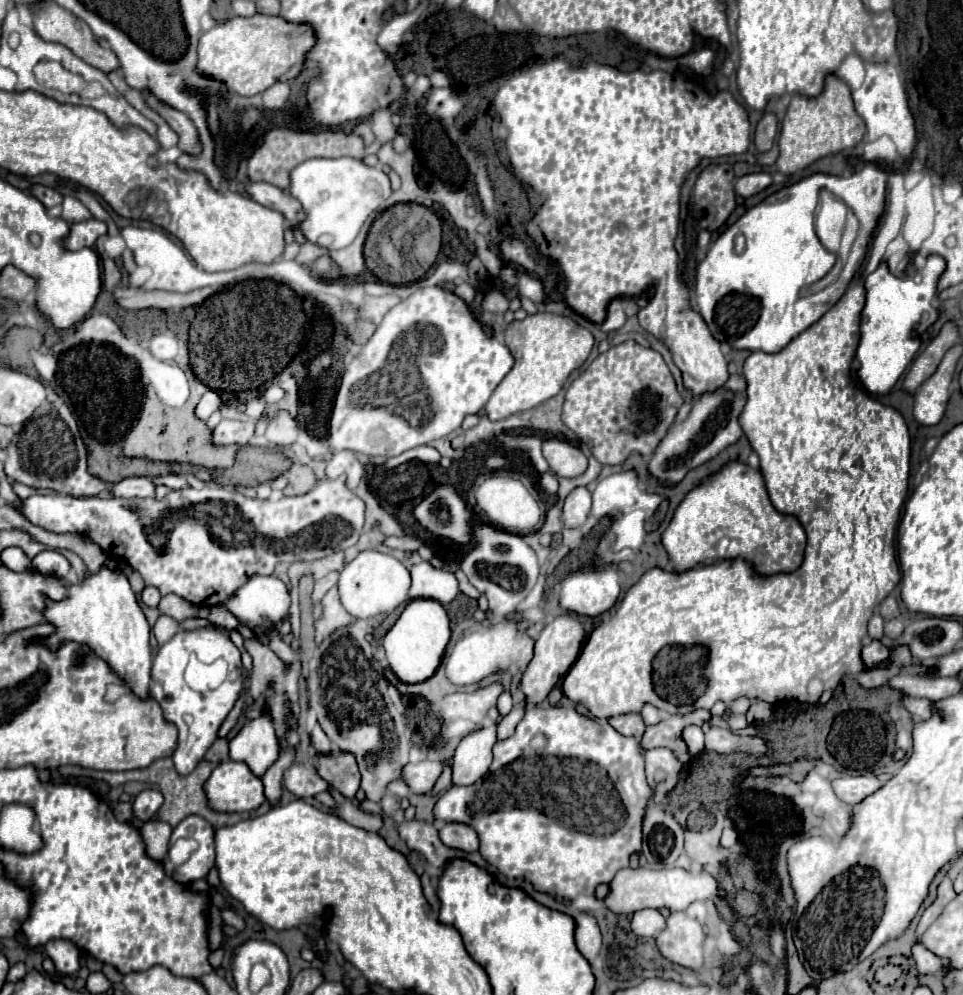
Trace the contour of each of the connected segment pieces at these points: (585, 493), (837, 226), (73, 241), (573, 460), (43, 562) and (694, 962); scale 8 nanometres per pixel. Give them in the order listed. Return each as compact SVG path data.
M580 485L580 487L572 489L570 495L566 497L564 511L562 511L564 525L566 527L580 527L590 513L590 505L592 505L592 495L590 495L588 487Z
M828 191L820 193L820 221L818 221L818 235L820 235L820 243L832 251L838 253L840 251L840 239L844 233L844 225L846 225L846 215L848 215L848 205L844 205L844 201L840 201L838 197L834 197Z
M88 219L88 221L78 221L70 225L68 241L64 241L64 249L78 251L82 247L94 247L96 239L106 233L106 223L98 219Z
M546 439L542 443L542 453L552 473L558 477L578 477L586 471L586 455L564 439Z
M46 549L46 551L38 553L32 559L32 565L34 565L34 569L38 573L52 575L52 577L60 577L60 579L70 571L68 559L60 551L56 551L56 549Z
M672 913L666 929L656 937L660 953L686 969L700 971L704 965L704 929L698 921L688 919L686 913Z

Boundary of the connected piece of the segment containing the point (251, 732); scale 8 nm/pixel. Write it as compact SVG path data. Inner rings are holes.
M268 715L250 721L230 741L230 759L246 763L256 777L266 773L266 769L280 757L280 751L280 741Z

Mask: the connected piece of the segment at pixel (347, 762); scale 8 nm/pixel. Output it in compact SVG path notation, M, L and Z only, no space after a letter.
M316 753L318 765L316 771L326 779L338 793L348 799L354 799L360 787L360 771L352 753Z

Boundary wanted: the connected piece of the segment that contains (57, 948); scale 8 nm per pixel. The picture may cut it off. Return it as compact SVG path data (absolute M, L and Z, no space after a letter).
M66 939L48 941L44 953L54 961L54 967L60 973L72 975L72 973L76 973L80 969L80 963L78 963L80 951L78 951L78 947L72 941L66 941Z

